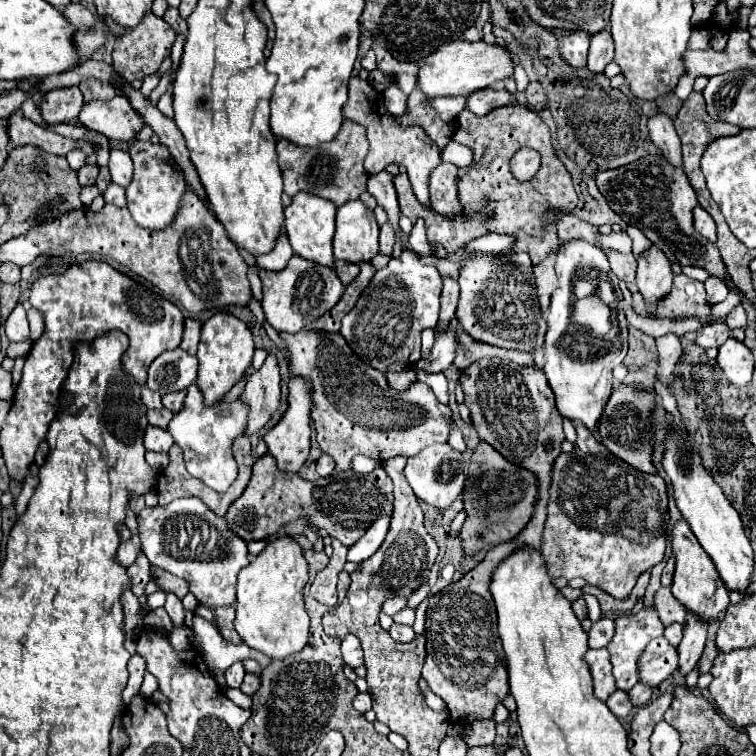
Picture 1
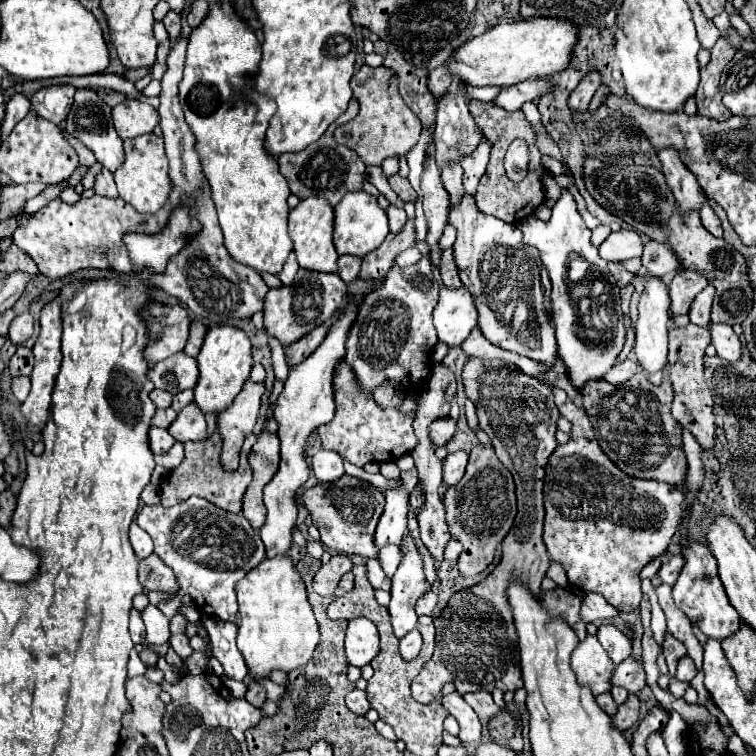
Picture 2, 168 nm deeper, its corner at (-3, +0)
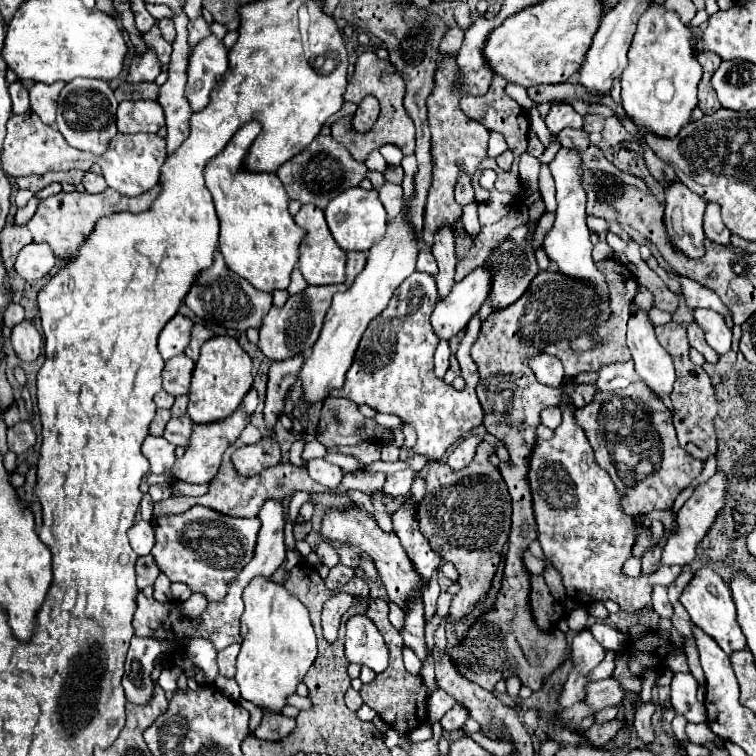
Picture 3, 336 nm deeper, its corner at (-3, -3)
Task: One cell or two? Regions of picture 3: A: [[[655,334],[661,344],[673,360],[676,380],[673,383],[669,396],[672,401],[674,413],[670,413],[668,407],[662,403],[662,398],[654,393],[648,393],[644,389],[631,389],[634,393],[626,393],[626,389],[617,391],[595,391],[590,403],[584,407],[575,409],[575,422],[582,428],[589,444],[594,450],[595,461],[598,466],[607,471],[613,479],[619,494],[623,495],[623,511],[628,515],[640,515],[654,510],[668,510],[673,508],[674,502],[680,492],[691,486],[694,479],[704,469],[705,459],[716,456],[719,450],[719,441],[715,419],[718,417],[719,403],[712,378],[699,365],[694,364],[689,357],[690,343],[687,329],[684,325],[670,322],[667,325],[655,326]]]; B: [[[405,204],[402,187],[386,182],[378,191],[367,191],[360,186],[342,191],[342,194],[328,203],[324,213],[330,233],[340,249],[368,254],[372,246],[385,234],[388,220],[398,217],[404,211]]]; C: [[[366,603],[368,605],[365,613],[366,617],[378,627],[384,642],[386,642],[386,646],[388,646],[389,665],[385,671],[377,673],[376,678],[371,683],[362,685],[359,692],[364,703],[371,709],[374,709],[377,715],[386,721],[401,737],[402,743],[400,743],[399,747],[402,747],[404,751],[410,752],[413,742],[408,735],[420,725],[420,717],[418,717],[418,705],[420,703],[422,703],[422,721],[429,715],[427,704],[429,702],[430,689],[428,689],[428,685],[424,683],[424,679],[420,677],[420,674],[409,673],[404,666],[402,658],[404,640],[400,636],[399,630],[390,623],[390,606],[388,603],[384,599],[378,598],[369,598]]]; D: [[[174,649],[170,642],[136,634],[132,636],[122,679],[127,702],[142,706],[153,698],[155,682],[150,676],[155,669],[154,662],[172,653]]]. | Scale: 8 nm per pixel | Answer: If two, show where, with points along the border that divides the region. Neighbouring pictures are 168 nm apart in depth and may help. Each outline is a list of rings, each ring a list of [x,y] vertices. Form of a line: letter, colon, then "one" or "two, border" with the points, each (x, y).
A: two, border (671, 414), (677, 441), (692, 456), (703, 462)
B: two, border (377, 191), (379, 200), (389, 219)
C: one
D: one

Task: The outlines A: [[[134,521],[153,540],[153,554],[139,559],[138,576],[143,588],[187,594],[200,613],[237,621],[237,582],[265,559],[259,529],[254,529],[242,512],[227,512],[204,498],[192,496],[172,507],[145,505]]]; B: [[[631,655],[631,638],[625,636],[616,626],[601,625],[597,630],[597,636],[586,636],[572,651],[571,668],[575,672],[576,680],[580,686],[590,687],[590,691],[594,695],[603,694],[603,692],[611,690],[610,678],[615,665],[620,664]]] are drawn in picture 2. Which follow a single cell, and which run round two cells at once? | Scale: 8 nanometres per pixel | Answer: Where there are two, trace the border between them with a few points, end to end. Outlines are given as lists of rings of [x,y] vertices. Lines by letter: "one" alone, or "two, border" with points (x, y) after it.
A: two, border (153, 554), (156, 554), (172, 570), (178, 586), (178, 593)
B: two, border (597, 636), (606, 655), (615, 664)

